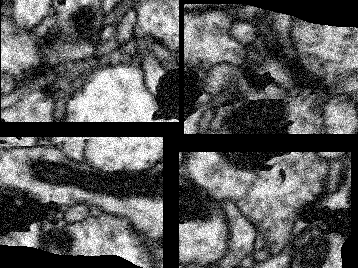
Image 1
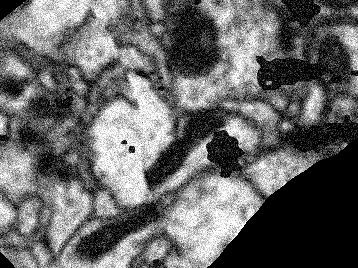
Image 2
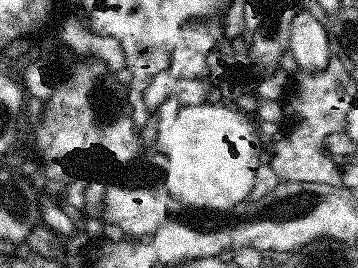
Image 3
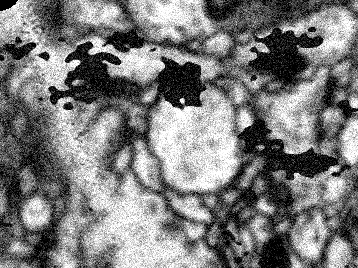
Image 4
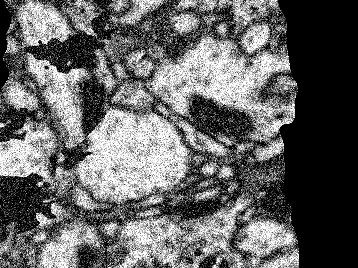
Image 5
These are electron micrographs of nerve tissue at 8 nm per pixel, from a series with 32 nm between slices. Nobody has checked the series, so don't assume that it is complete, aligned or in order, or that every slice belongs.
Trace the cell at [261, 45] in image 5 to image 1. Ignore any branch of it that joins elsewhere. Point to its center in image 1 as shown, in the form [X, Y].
[250, 12]

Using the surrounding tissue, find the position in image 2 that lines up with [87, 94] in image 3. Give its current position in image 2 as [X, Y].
[207, 21]

